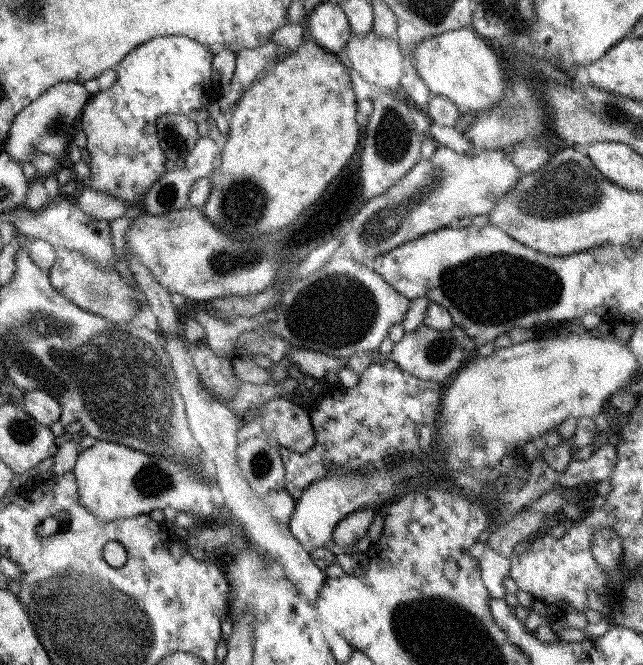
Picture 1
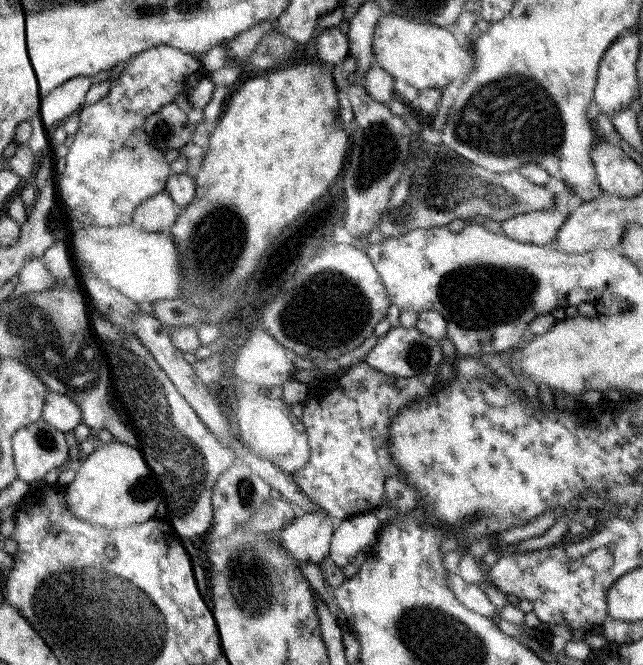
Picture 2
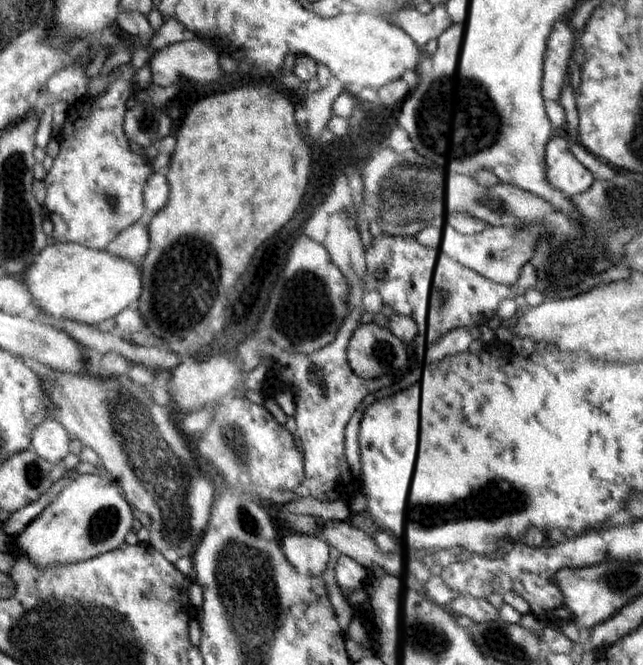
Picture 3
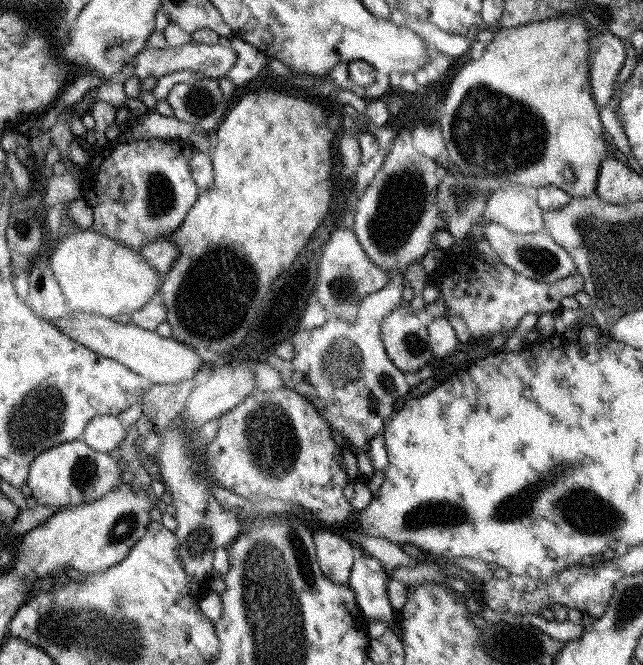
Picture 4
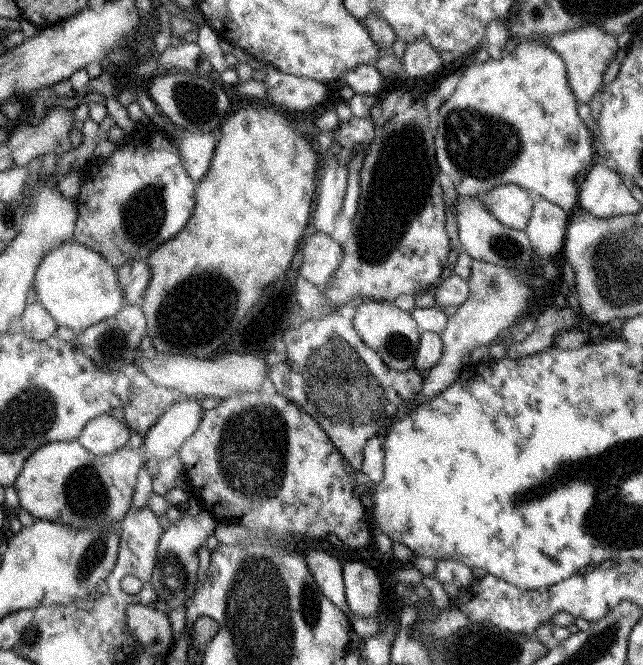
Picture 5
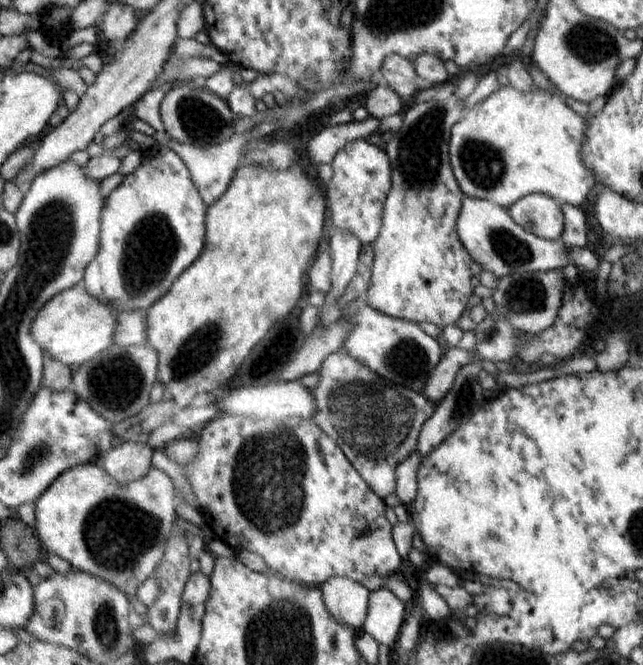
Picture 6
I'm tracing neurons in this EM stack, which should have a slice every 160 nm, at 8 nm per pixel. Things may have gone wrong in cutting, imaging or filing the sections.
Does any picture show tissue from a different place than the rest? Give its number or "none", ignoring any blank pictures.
none

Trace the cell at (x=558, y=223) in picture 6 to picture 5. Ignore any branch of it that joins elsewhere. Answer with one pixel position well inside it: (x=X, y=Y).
(x=511, y=204)

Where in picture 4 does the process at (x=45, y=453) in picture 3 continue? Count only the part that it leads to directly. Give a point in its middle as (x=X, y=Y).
(x=105, y=435)

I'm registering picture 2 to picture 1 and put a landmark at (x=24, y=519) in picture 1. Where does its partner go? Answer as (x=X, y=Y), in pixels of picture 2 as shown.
(x=31, y=517)

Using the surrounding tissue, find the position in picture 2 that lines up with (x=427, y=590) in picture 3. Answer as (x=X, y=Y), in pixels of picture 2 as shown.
(x=455, y=595)

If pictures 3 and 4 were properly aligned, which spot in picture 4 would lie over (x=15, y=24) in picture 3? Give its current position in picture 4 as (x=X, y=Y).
(x=69, y=6)

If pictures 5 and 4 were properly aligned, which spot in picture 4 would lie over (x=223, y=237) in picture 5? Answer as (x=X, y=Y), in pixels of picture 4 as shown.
(x=233, y=237)

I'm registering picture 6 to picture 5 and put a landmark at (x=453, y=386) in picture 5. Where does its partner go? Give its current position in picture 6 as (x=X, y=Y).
(x=471, y=400)

